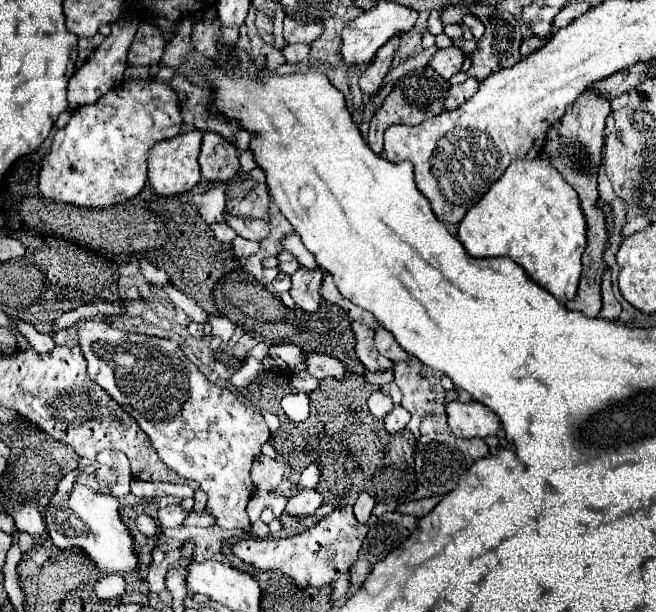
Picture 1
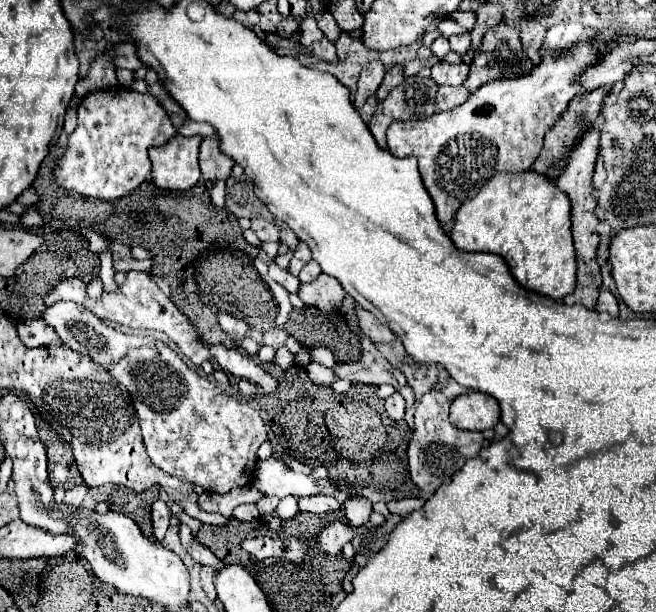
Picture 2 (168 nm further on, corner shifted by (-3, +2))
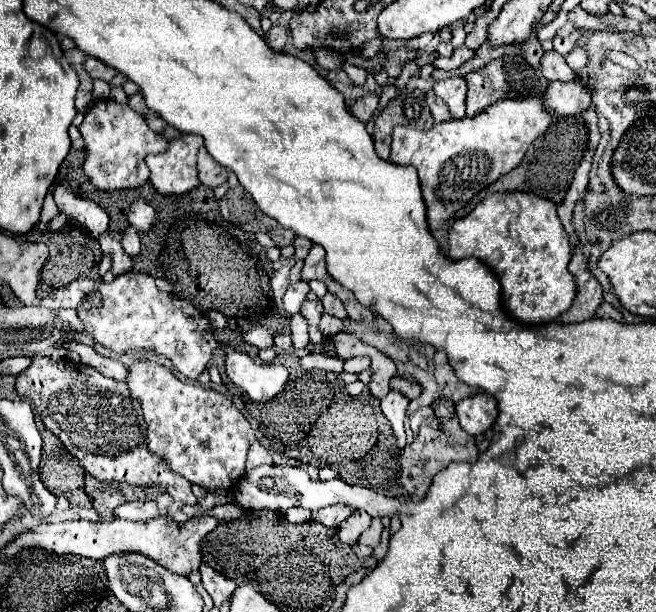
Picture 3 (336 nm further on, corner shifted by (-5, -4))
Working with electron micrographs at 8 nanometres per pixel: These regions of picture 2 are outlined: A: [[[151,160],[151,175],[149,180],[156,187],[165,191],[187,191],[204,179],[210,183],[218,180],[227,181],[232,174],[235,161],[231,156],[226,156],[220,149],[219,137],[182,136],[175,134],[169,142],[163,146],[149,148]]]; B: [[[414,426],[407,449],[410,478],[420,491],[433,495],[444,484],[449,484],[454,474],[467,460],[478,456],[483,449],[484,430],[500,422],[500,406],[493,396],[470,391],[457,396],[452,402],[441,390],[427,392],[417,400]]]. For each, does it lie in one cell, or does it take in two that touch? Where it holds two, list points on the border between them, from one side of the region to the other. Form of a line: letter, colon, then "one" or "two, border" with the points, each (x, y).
A: two, border (203, 138), (198, 147), (198, 165), (201, 178)
B: two, border (451, 402), (448, 409), (448, 420), (451, 423), (460, 429), (482, 432)

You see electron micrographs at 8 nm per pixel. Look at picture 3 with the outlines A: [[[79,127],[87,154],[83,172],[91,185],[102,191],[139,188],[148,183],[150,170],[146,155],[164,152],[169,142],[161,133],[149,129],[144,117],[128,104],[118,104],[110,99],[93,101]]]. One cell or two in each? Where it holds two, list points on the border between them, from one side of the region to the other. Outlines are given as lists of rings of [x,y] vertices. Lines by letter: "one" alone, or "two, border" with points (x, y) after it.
A: one

